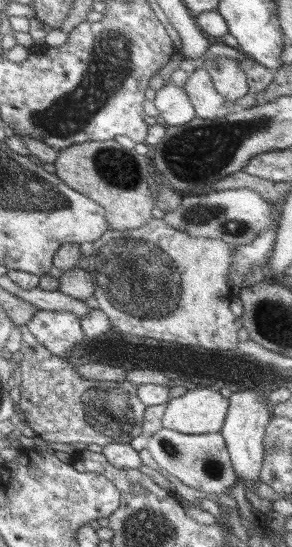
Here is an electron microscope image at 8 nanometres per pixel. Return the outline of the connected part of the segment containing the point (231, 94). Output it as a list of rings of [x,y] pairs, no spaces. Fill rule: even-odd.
[[[226,57],[207,58],[202,64],[211,76],[214,88],[227,100],[238,103],[248,92],[245,72],[237,60]]]

